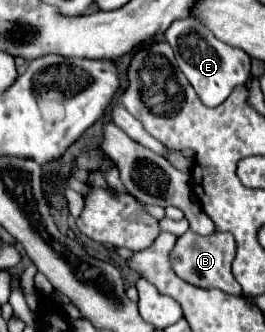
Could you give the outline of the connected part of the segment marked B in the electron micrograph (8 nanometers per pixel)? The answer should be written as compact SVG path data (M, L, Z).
M188 230L186 234L182 234L172 250L172 268L174 272L184 278L186 282L194 284L194 286L200 286L200 288L218 288L218 290L224 290L228 294L234 294L234 296L244 296L244 292L240 290L240 284L236 282L236 278L232 276L232 270L230 270L230 264L232 264L232 258L236 254L236 244L234 244L234 238L232 234L224 234L224 232L216 232L212 236L198 236L194 234L192 230Z

